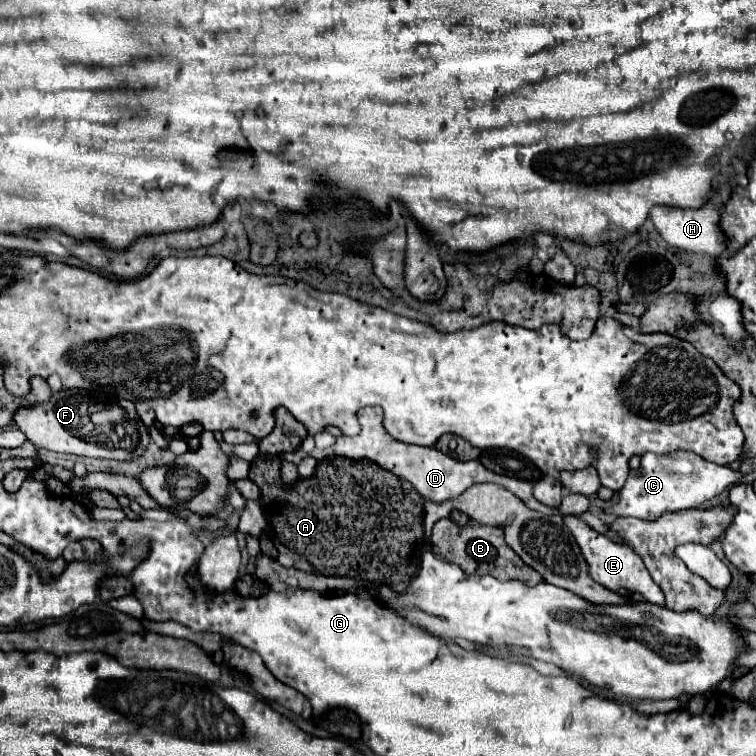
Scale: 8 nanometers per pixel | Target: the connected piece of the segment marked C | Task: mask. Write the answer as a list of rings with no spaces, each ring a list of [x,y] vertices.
[[[678,451],[662,456],[646,453],[642,457],[640,469],[630,471],[626,485],[620,489],[620,501],[612,507],[612,513],[616,517],[632,515],[638,519],[656,519],[666,511],[694,509],[720,495],[728,485],[740,483],[740,479],[740,471],[726,465],[710,463],[692,451]]]

